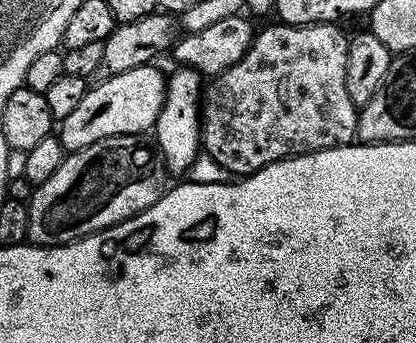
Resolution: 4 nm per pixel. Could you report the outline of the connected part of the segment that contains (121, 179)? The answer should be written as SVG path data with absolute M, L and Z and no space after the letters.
M145 135L113 136L100 142L92 142L92 146L71 151L66 160L48 178L48 182L37 185L33 189L28 203L30 221L28 222L28 240L32 244L41 244L43 248L51 248L57 244L67 244L73 240L84 238L93 232L111 228L114 224L124 222L129 216L140 214L148 206L152 206L168 187L168 169L158 145Z

